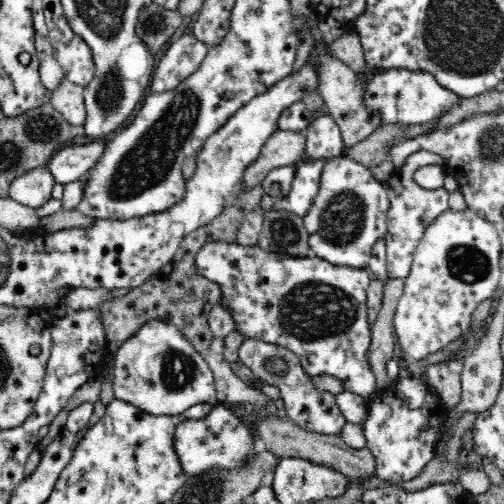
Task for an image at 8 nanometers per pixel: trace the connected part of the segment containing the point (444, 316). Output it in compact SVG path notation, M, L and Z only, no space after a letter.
M468 207L462 211L448 208L426 227L392 320L405 356L424 360L428 354L449 349L469 332L471 315L480 303L494 297L499 286L502 252L496 227Z

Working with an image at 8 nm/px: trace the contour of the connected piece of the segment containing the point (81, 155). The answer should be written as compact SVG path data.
M107 139L93 140L83 145L70 145L61 149L47 162L47 169L54 177L55 184L68 184L69 182L83 179L87 172L102 156Z

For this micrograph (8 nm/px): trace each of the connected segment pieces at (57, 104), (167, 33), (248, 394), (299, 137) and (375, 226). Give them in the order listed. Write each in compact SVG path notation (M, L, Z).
M66 77L51 92L49 103L72 125L81 127L87 117L84 89Z
M153 2L139 14L135 32L153 55L158 54L168 46L182 20L183 16L177 10L162 8Z
M213 337L211 345L203 354L209 368L214 374L216 400L225 403L252 403L258 408L265 408L270 400L262 391L247 387L244 382L234 375L230 363L222 356L224 350L223 338Z
M276 130L261 146L258 158L247 164L243 188L260 185L271 170L298 162L306 150L304 132Z
M348 156L327 159L318 194L303 216L311 255L335 266L367 269L372 248L387 232L389 206L386 189L375 179L370 168Z

